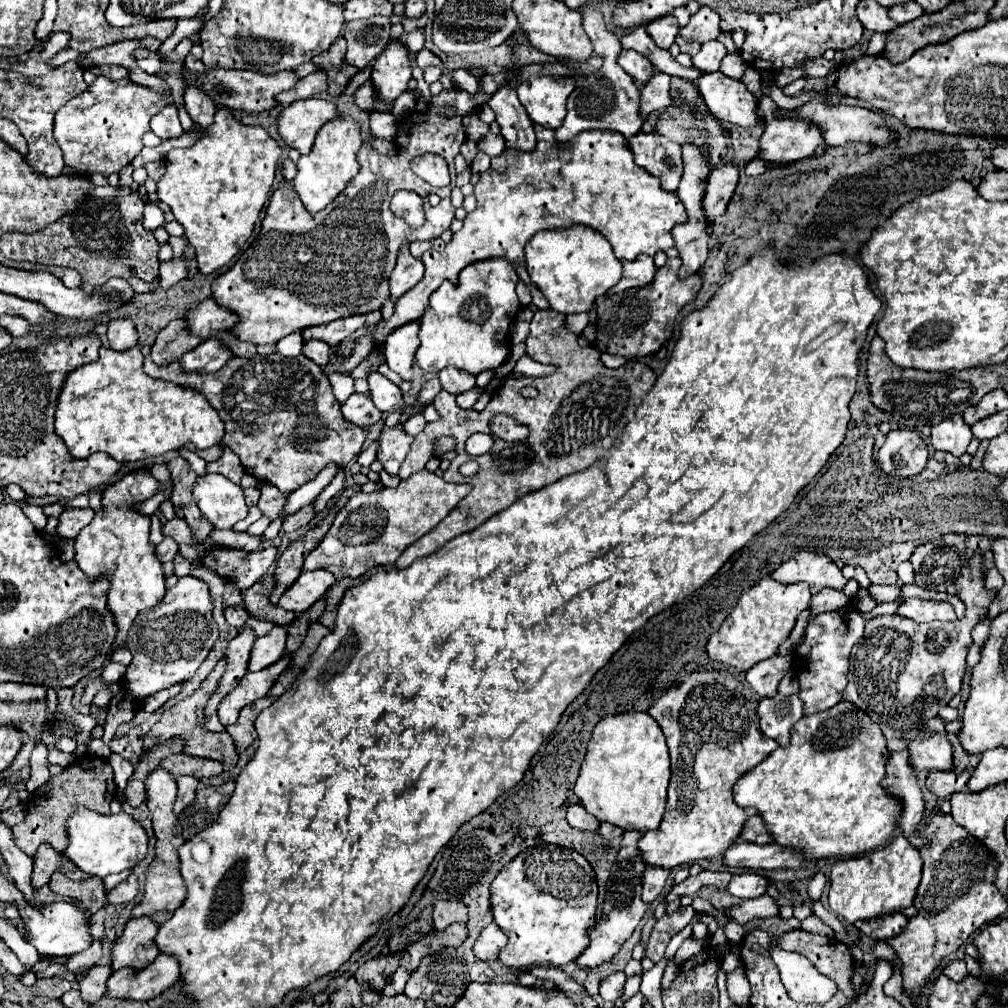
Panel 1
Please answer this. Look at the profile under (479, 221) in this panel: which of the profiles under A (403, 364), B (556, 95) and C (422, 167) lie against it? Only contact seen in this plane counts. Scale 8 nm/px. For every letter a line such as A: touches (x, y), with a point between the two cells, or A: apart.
A: touches (395, 330)
B: touches (544, 127)
C: apart

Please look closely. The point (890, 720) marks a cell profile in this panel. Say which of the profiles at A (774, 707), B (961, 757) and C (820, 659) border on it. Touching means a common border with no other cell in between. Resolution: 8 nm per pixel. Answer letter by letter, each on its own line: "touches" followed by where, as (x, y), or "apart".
A: apart
B: apart
C: touches (849, 658)

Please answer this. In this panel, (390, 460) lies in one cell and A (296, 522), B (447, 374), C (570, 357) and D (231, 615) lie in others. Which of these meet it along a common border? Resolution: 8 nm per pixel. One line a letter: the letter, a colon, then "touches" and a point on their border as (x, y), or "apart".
A: apart
B: apart
C: touches (405, 455)
D: apart

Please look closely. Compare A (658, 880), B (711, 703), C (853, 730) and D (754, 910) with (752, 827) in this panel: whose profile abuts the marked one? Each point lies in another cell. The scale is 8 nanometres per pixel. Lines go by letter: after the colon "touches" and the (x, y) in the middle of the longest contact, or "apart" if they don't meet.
A: apart
B: touches (743, 823)
C: touches (765, 827)
D: apart

